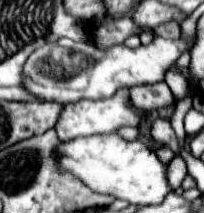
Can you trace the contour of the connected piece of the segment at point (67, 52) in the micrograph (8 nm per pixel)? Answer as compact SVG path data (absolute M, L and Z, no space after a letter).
M62 38L58 42L50 42L50 46L38 48L24 66L24 86L38 100L52 100L58 104L70 104L84 98L102 100L110 98L122 86L140 86L140 84L156 84L164 80L166 70L178 60L178 56L188 48L188 44L180 40L154 38L148 46L126 48L124 44L100 50L90 46L88 42L74 42Z

